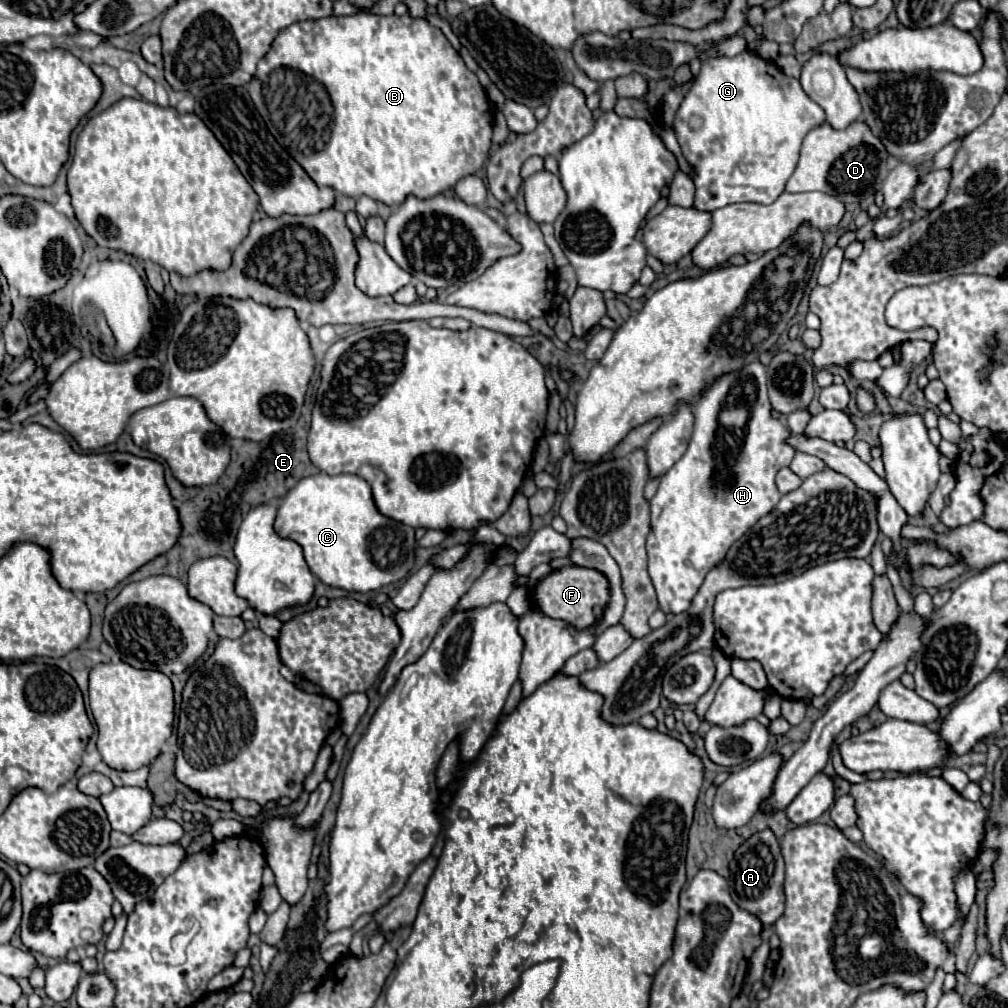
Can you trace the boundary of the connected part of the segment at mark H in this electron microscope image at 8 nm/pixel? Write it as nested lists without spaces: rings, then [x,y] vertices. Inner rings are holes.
[[[754,361],[746,365],[740,371],[728,373],[722,379],[718,379],[712,387],[704,391],[704,395],[694,403],[694,431],[688,443],[688,449],[680,461],[674,463],[674,467],[660,479],[660,487],[650,501],[650,535],[646,539],[648,549],[648,573],[654,583],[658,605],[666,615],[678,615],[690,609],[698,589],[702,587],[702,581],[722,557],[726,557],[726,549],[740,539],[744,533],[748,533],[760,517],[770,513],[770,509],[780,501],[780,493],[774,485],[774,477],[782,467],[788,467],[796,449],[788,443],[790,429],[784,421],[778,421],[772,417],[772,407],[768,401],[768,389],[766,389],[766,369],[760,361]],[[744,401],[748,405],[748,423],[746,423],[746,437],[744,445],[738,453],[738,457],[732,457],[730,451],[714,453],[714,441],[716,441],[716,429],[720,427],[718,415],[722,407],[728,403],[740,403]]]

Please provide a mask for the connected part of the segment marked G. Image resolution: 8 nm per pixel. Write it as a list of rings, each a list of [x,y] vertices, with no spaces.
[[[742,51],[736,57],[704,59],[702,71],[680,103],[674,119],[674,133],[692,167],[692,181],[696,185],[694,207],[712,213],[732,203],[774,203],[784,193],[784,185],[796,169],[806,133],[824,121],[822,107],[804,93],[798,79],[786,77],[776,63],[764,61],[752,51]]]

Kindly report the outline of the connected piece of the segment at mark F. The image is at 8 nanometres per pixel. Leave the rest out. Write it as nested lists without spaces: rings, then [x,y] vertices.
[[[570,565],[570,567],[556,569],[550,575],[546,575],[542,581],[538,581],[538,585],[534,585],[530,589],[530,601],[532,601],[532,609],[538,609],[538,613],[546,613],[546,617],[562,619],[562,621],[566,621],[566,625],[570,625],[578,631],[584,631],[598,621],[594,607],[596,605],[602,609],[608,607],[610,581],[598,569]]]

